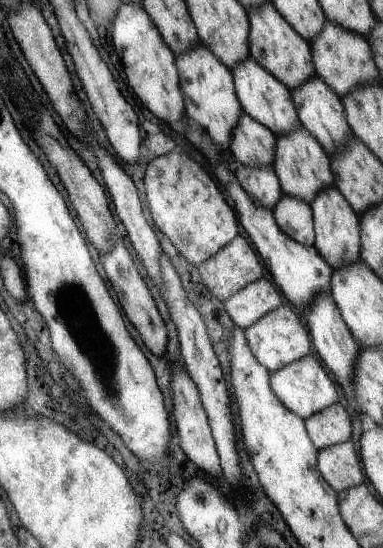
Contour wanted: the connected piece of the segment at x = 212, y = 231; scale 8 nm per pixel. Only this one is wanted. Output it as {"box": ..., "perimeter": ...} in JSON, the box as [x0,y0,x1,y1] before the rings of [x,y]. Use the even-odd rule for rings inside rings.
{"box":[145,152,238,265],"perimeter":[[[170,152],[154,158],[145,172],[147,202],[154,223],[190,264],[200,265],[236,239],[238,222],[216,180],[187,154]]]}

